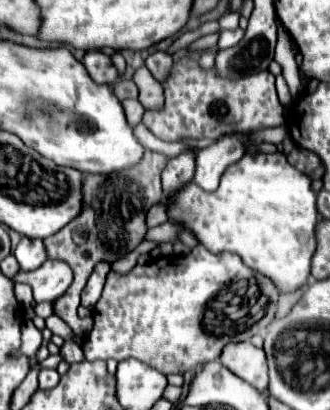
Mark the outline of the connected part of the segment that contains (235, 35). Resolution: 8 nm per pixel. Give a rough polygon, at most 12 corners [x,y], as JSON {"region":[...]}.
{"region":[[223,30],[219,50],[235,46],[243,38],[243,30]]}

